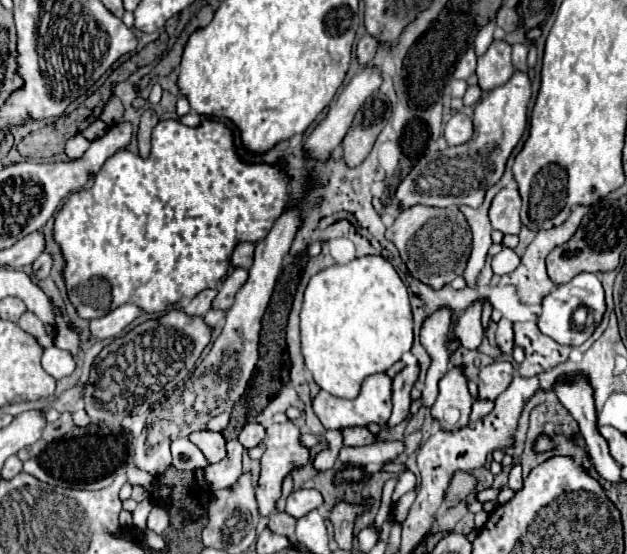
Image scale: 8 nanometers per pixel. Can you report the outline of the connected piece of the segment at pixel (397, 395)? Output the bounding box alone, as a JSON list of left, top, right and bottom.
[388,364,418,426]

